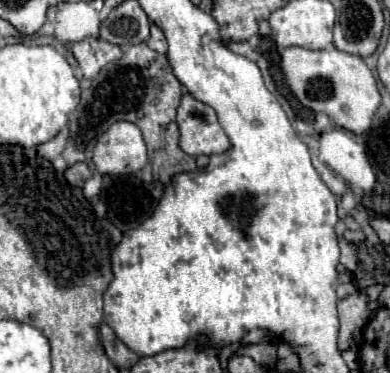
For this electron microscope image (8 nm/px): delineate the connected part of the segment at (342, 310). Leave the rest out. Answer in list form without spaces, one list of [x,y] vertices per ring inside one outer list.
[[[353,293],[347,295],[343,299],[339,299],[337,303],[339,309],[339,349],[349,349],[349,337],[355,329],[363,327],[365,319],[367,319],[367,297],[363,293]]]

